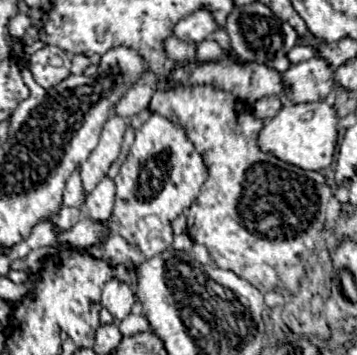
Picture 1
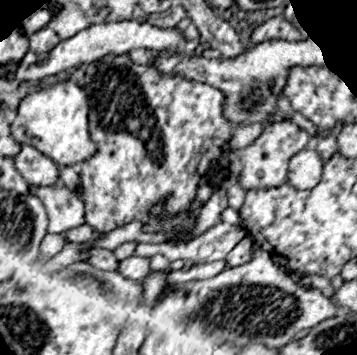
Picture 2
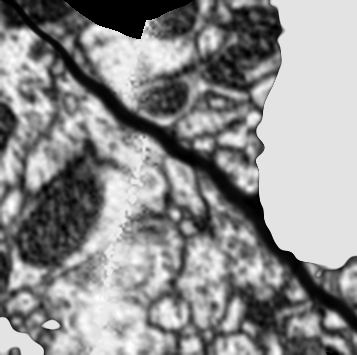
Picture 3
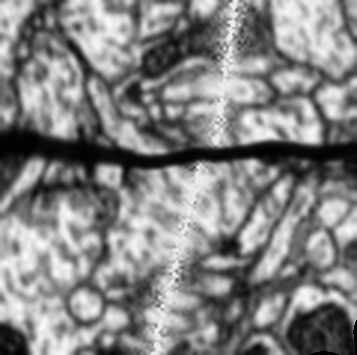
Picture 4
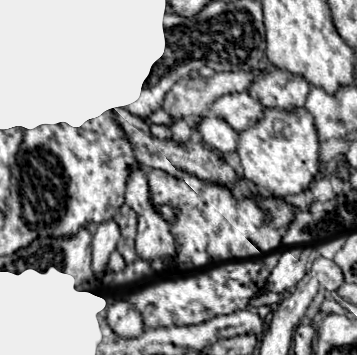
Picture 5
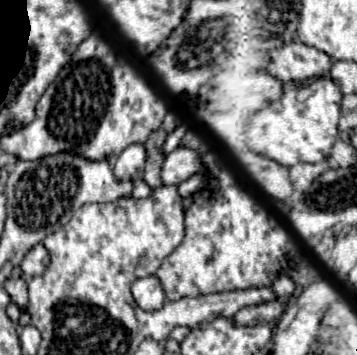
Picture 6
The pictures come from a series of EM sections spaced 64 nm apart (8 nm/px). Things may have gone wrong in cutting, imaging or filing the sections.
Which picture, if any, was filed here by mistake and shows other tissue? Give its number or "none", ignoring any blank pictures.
none

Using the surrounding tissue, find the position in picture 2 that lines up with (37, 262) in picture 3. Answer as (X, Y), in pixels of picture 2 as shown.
(303, 301)

